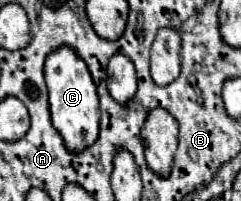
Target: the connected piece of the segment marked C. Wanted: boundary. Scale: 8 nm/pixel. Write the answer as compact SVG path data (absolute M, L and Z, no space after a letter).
M60 47L60 51L54 51L52 55L46 57L44 77L50 95L50 115L54 129L62 135L68 151L72 153L84 151L98 139L98 121L100 121L100 103L96 95L96 85L92 81L92 75L88 73L86 63L70 47Z

